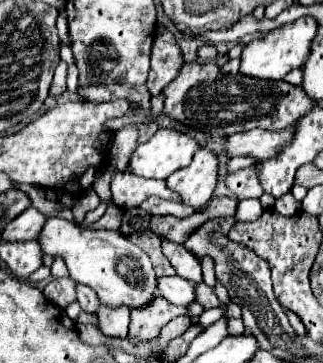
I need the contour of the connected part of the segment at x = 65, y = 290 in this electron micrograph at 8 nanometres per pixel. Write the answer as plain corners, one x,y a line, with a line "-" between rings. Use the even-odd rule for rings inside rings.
60,278
60,280
52,280
46,288
44,288
44,296
46,300
54,302
60,308
66,308
68,304
76,302
76,282
70,278

